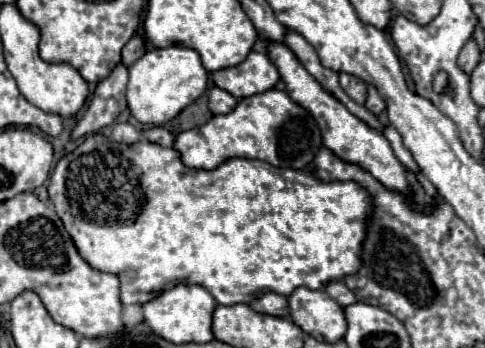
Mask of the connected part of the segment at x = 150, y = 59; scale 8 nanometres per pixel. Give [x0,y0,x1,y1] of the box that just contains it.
[128,45,208,125]

